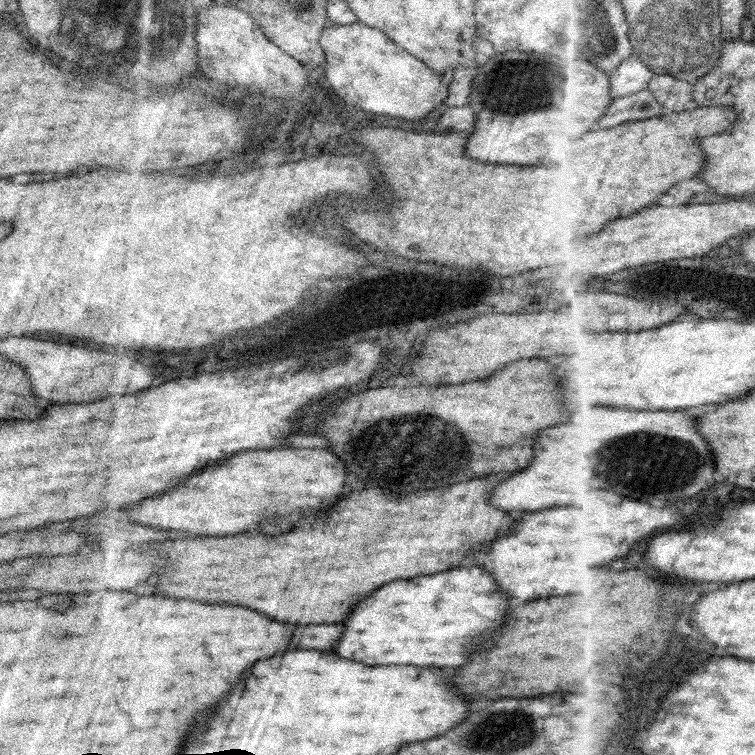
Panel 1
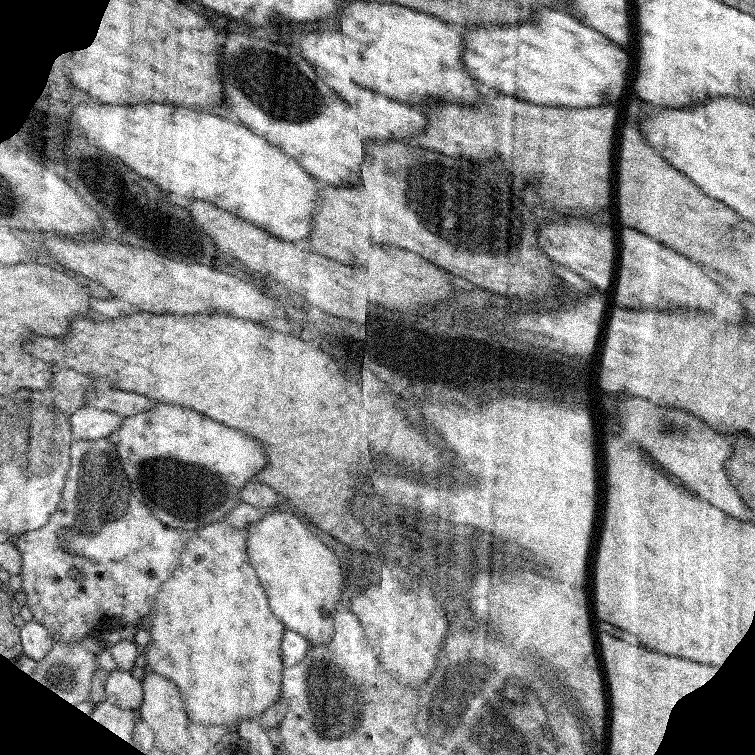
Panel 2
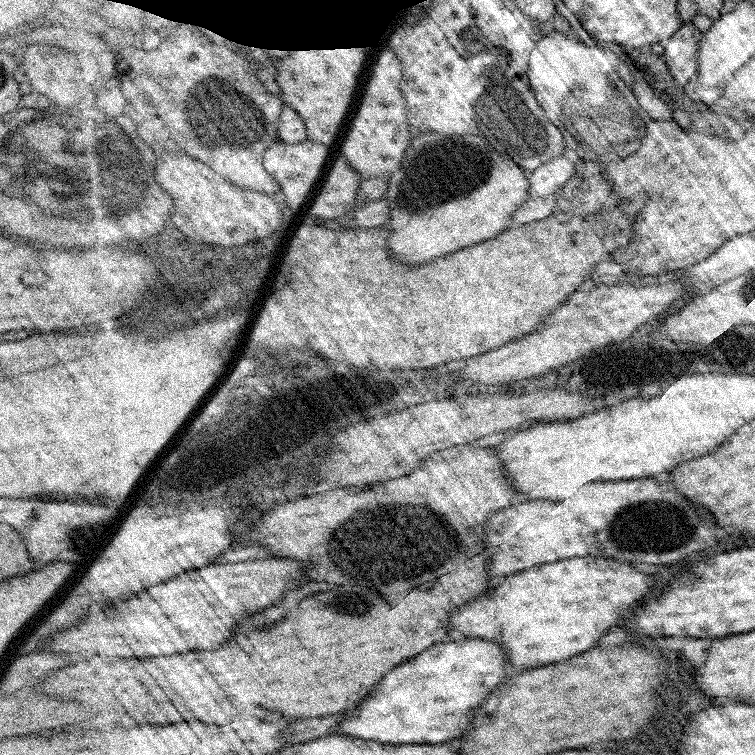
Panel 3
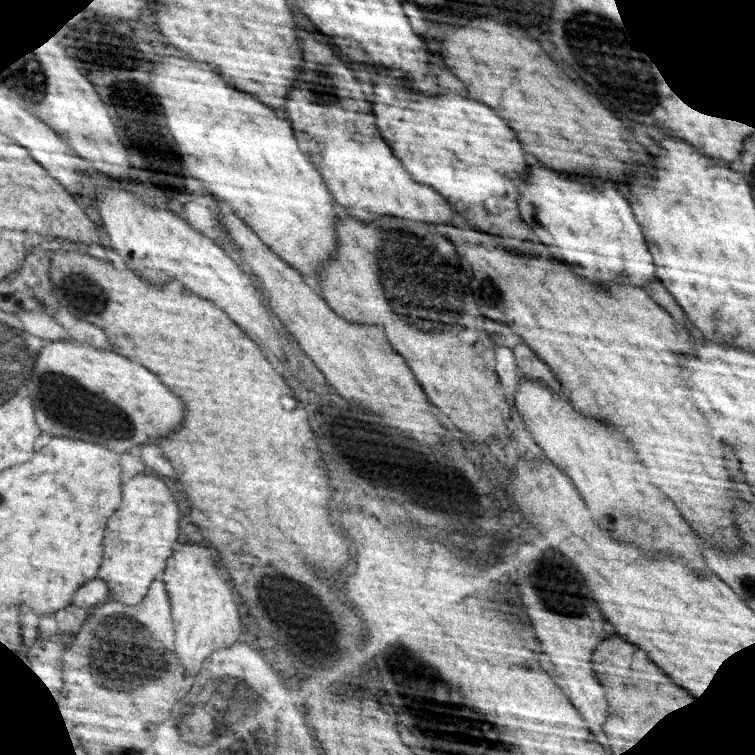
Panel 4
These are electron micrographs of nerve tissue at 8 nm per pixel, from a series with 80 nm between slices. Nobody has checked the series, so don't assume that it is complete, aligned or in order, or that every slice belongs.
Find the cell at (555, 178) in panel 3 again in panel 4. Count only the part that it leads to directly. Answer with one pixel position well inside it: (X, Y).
(45, 326)

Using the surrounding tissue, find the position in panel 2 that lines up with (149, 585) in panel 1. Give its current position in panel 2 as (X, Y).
(729, 223)

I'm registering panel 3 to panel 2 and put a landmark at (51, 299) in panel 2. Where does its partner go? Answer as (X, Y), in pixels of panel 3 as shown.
(671, 241)

